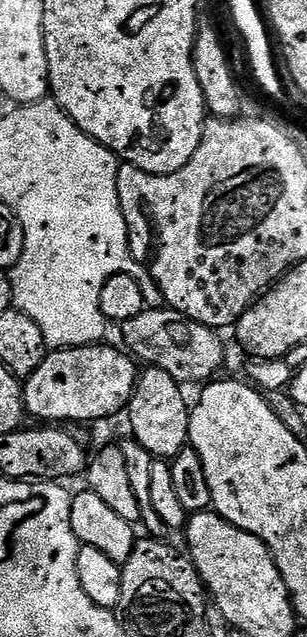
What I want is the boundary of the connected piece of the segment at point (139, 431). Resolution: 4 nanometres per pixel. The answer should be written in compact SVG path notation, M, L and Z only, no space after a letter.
M147 367L140 374L139 382L135 384L135 396L125 408L125 415L131 418L130 434L149 453L154 455L156 460L170 461L176 455L183 452L188 446L191 434L189 433L189 421L191 420L191 407L189 399L183 396L184 388L165 369Z

